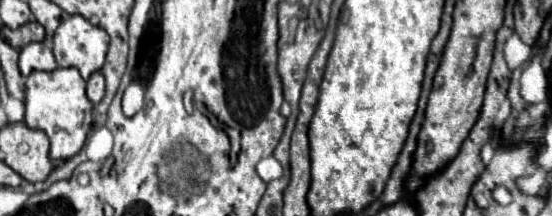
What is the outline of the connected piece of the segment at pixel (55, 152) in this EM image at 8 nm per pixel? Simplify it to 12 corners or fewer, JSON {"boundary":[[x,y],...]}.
{"boundary":[[77,68],[31,72],[25,122],[75,156],[91,130]]}

